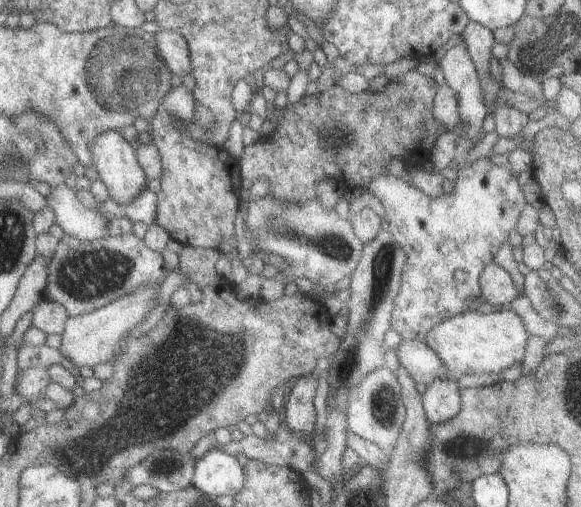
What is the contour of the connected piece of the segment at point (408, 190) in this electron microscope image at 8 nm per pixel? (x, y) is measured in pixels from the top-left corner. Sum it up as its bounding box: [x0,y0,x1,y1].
[366,157,526,342]

